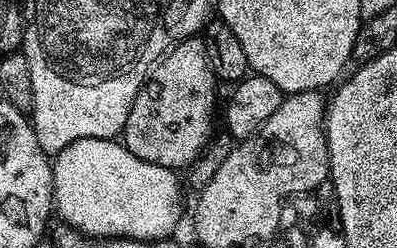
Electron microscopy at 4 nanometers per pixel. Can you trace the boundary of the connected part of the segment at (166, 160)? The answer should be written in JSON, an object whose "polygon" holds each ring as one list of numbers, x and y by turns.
{"polygon":[[200,35,190,36,174,44,156,64,153,65,145,85,139,90,135,102,131,106,131,114,127,114,127,122,123,133,123,143,135,158,143,158,143,162,151,162,155,166,182,170,193,164,201,156,209,135,213,132,213,107,217,104,217,87,219,81,213,75,205,41]]}

